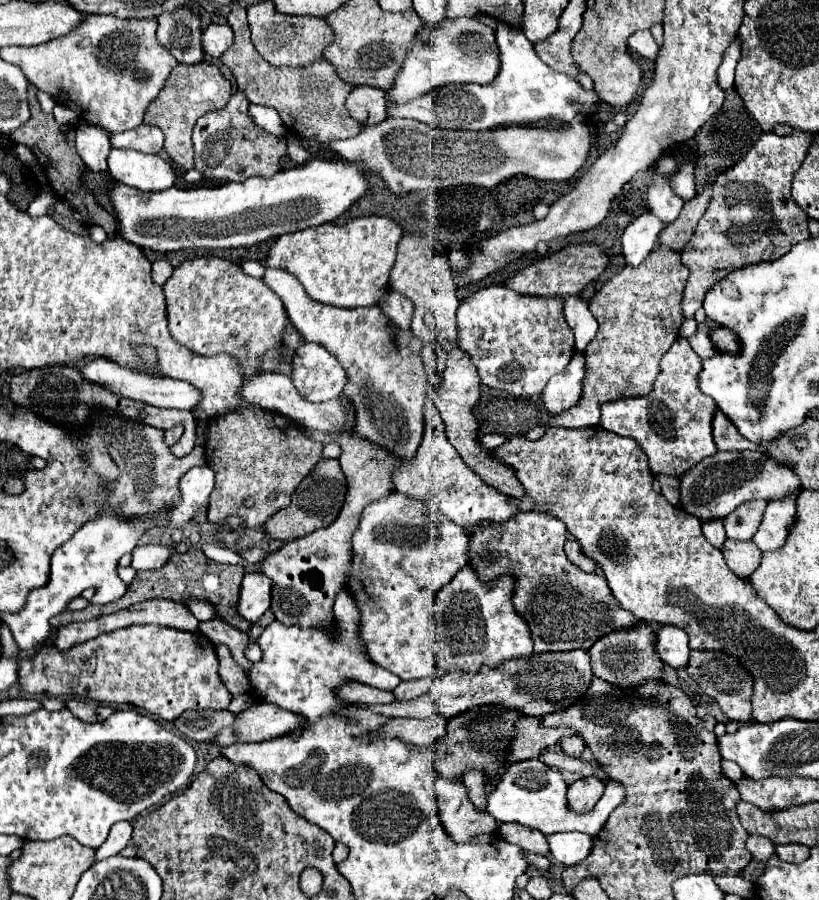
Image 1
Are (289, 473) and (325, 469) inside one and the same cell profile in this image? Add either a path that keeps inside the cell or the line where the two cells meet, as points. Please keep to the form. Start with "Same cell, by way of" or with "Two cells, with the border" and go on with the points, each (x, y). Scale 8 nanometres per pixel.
Two cells, with the border (279, 512), (282, 508), (290, 505), (292, 494), (294, 494), (296, 488), (298, 488), (302, 480), (308, 476), (310, 470), (321, 459)

